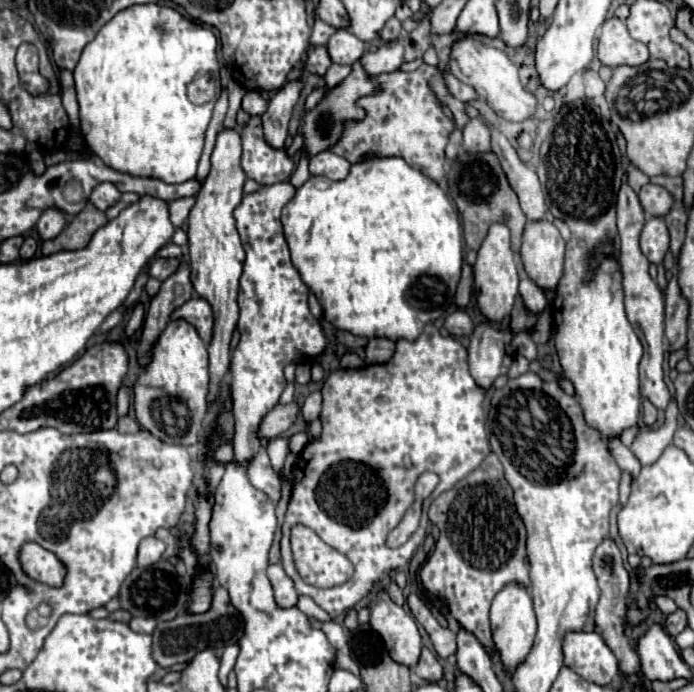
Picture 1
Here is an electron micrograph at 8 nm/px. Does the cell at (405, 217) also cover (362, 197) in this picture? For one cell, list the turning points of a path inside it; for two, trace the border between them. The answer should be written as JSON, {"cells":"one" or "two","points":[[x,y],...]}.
{"cells":"one","points":[[401,206],[385,192]]}

